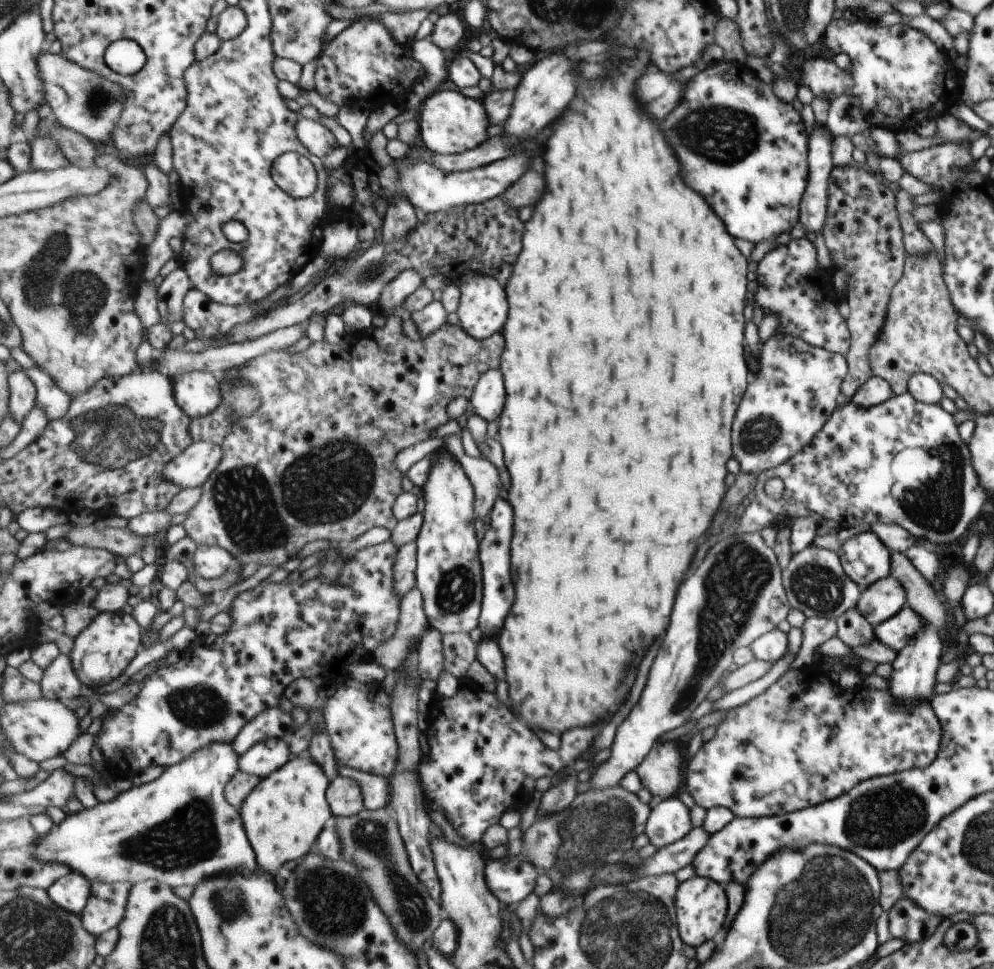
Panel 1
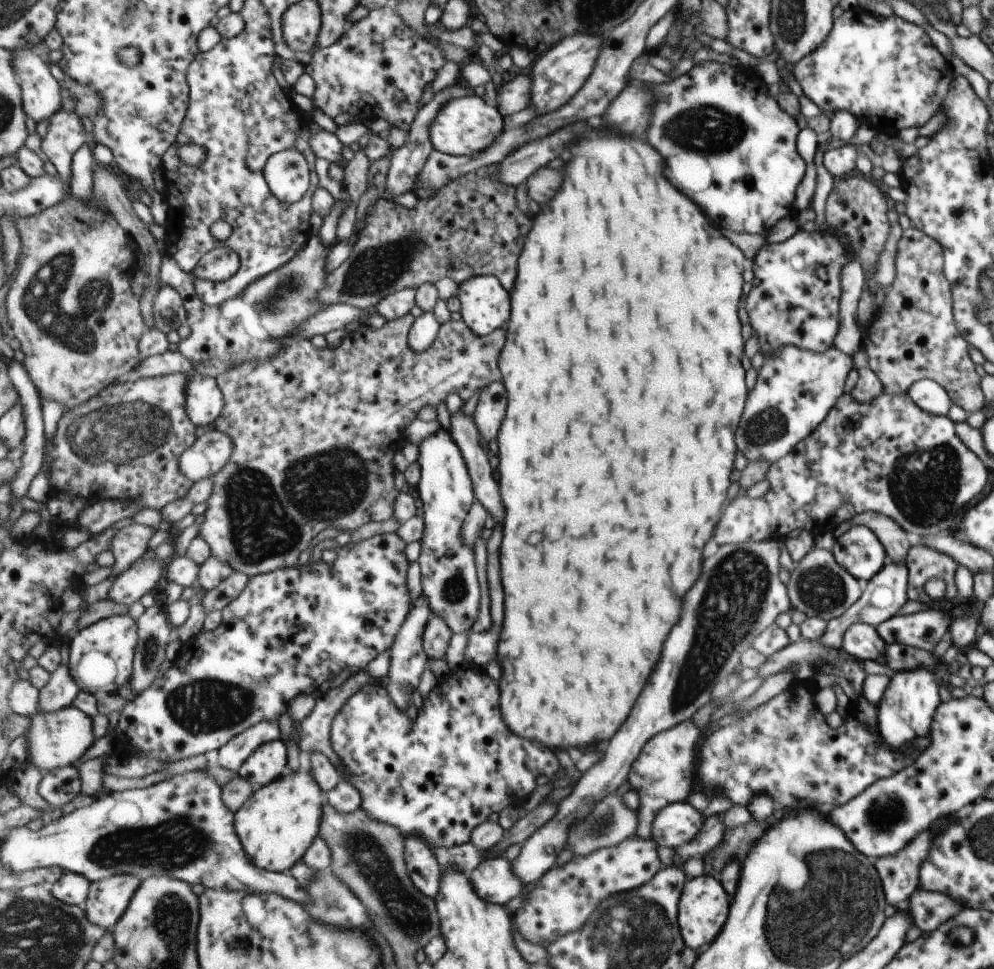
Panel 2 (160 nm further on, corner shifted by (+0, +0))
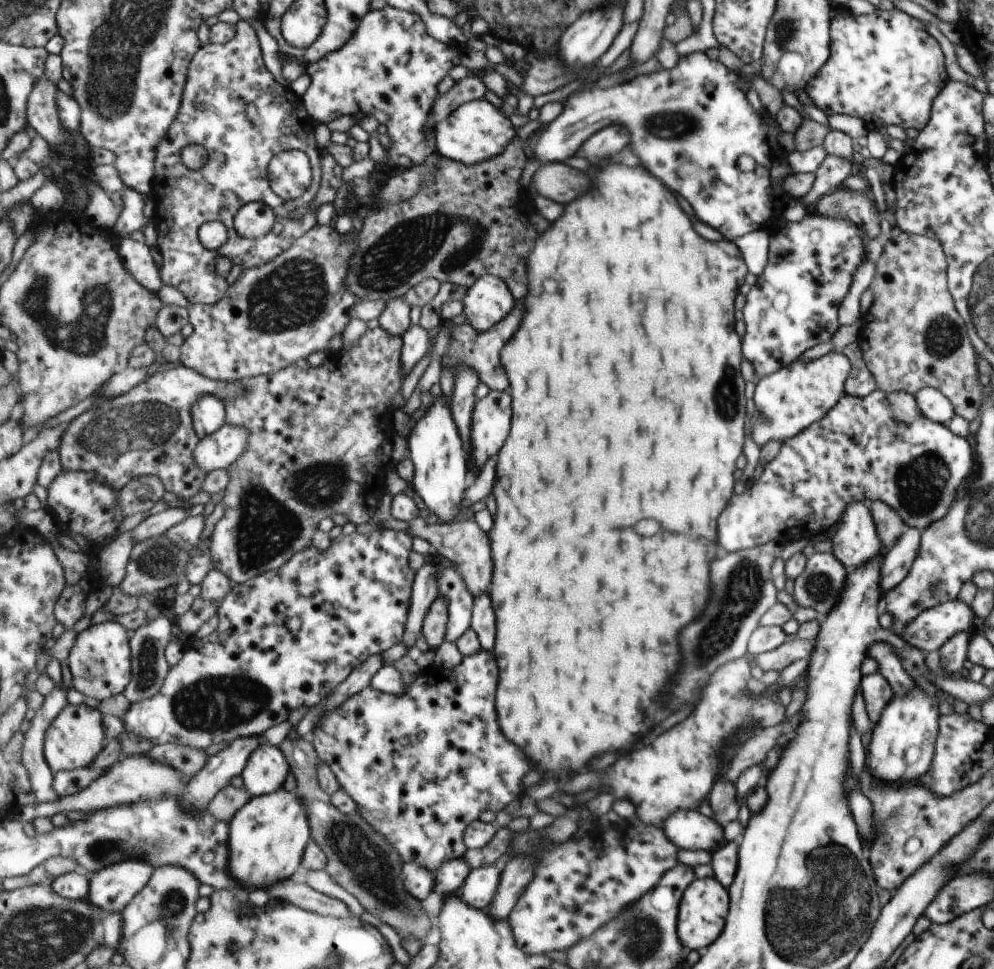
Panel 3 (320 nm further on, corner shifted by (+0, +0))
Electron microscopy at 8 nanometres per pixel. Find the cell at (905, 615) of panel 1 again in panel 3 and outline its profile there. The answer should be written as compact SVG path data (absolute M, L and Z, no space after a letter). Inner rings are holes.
M946 601L917 614L900 637L905 644L926 654L938 650L956 633L973 633L973 617L963 602Z

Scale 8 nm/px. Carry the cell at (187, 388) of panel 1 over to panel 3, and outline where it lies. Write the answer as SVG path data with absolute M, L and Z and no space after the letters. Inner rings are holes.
M211 394L202 397L192 409L194 430L205 439L207 436L218 432L226 423L226 404Z

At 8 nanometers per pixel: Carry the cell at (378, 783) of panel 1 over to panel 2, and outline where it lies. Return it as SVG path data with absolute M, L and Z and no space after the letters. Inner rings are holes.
M362 670L361 672L354 674L348 681L345 681L344 685L332 688L328 690L323 696L317 696L315 698L315 706L305 719L303 719L298 724L298 734L300 735L300 750L309 753L323 753L326 754L330 759L334 760L337 768L340 770L341 774L344 774L344 769L342 768L342 761L336 756L336 752L332 747L331 742L331 729L332 722L335 720L337 713L347 704L347 701L354 695L357 694L358 690L361 690L364 686L376 682L373 680L372 676L367 672L367 670Z

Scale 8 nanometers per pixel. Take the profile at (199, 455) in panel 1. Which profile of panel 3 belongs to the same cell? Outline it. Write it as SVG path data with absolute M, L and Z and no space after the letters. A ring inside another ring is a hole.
M226 423L218 432L201 439L195 450L196 464L208 474L229 469L247 453L250 431L243 426Z

